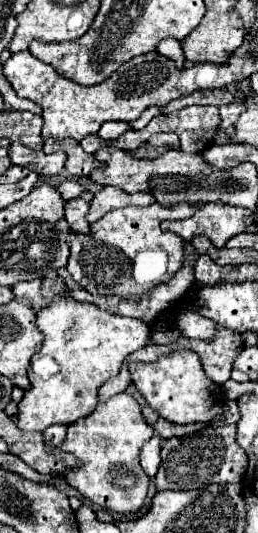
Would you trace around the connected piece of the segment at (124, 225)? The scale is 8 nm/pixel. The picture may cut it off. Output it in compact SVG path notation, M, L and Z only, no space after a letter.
M161 203L149 205L149 207L121 207L115 211L109 211L103 219L91 225L89 235L77 235L69 233L69 263L67 271L71 277L87 289L91 295L119 295L119 297L141 297L149 289L153 289L159 283L169 281L177 269L183 265L183 237L175 233L163 233L159 229L163 219L187 219L195 213L195 205L191 203L179 203L165 207Z

